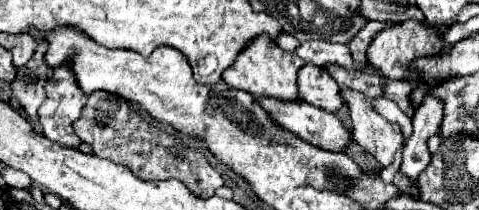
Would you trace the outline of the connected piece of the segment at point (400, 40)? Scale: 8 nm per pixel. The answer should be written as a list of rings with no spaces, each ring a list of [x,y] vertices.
[[[414,18],[414,20],[404,20],[404,22],[398,22],[398,24],[392,24],[392,26],[386,26],[384,30],[380,30],[372,38],[372,44],[368,46],[366,56],[372,66],[376,66],[376,68],[380,68],[380,72],[384,72],[384,76],[412,80],[412,76],[408,76],[408,72],[406,72],[408,64],[418,56],[432,56],[436,52],[442,52],[442,48],[444,48],[444,42],[440,40],[440,34],[434,28],[430,28],[426,22],[420,22]]]

